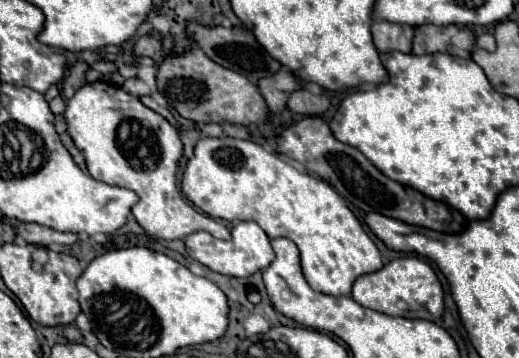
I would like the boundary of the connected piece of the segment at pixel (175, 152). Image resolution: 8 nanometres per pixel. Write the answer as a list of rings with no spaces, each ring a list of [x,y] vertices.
[[[105,81],[83,85],[67,101],[63,117],[69,127],[67,133],[85,155],[89,173],[103,183],[127,187],[139,195],[139,203],[135,203],[131,211],[149,235],[159,239],[183,239],[195,231],[207,231],[217,239],[231,237],[223,223],[195,211],[177,189],[175,175],[183,155],[183,143],[177,129],[165,117],[145,107],[121,87]]]

